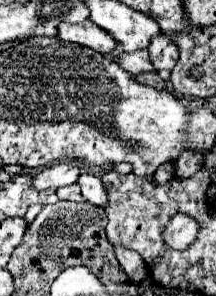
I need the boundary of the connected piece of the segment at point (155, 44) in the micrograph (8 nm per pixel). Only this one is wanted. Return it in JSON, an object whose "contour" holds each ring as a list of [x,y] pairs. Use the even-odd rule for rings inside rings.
{"contour":[[[161,31],[149,43],[149,55],[151,55],[151,63],[157,71],[161,71],[161,69],[171,71],[179,59],[179,49],[177,49],[175,41]]]}

